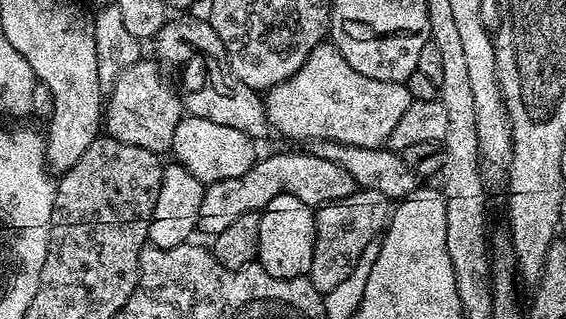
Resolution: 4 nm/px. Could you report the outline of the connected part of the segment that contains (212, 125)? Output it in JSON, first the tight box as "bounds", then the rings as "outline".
{"bounds":[170,114,257,185],"outline":[[[184,114],[173,132],[170,154],[174,162],[189,169],[197,181],[206,185],[229,181],[229,177],[241,177],[241,173],[249,173],[257,161],[255,147],[256,140],[250,139],[241,129],[229,129],[229,125],[217,125],[217,121],[205,121],[205,117]]]}

